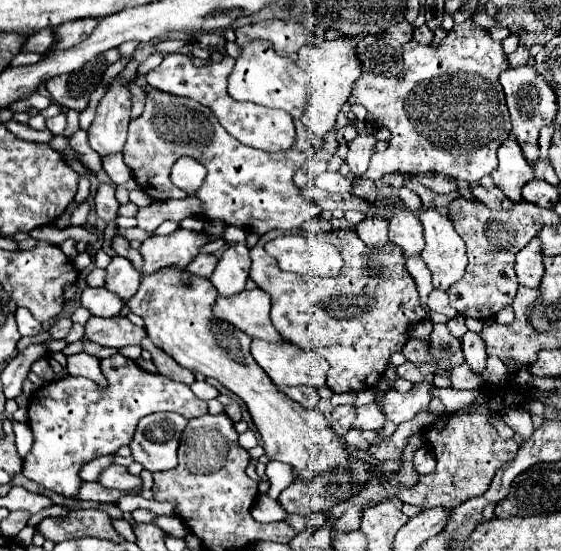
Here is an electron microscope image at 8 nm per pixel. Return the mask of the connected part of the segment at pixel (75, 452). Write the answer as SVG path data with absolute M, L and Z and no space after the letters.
M113 355L101 361L103 375L109 381L107 389L85 377L63 377L35 391L29 401L29 427L35 443L23 463L23 475L45 489L75 497L79 485L79 469L99 457L113 455L121 445L131 443L131 435L141 417L157 411L173 411L185 419L207 413L207 403L199 399L189 385L175 383L163 375L143 371L133 359Z

